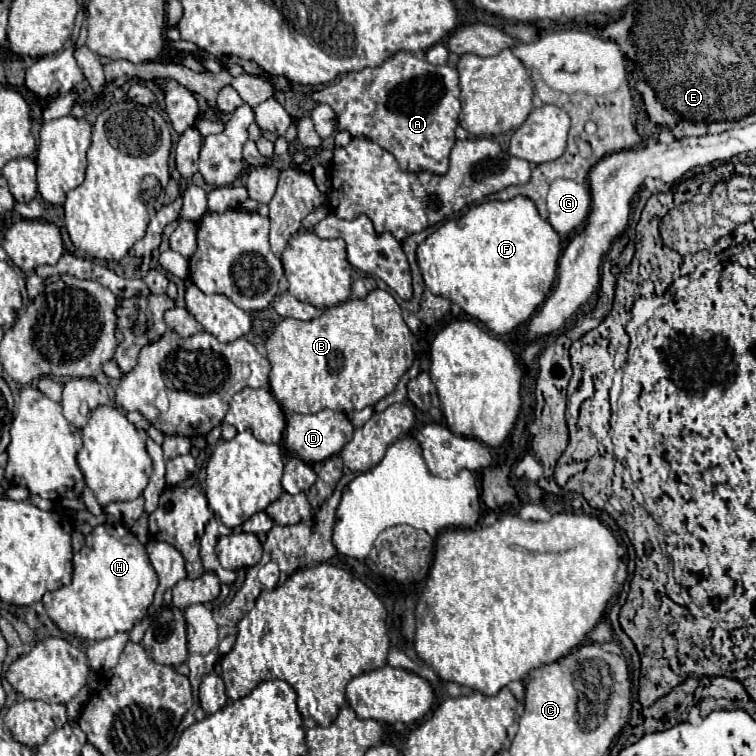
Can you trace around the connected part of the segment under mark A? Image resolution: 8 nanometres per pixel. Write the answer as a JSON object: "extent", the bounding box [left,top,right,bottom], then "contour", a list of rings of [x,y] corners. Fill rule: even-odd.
{"extent":[312,51,460,173],"contour":[[[398,51],[382,65],[374,69],[352,71],[340,77],[334,83],[312,93],[312,99],[320,103],[328,103],[338,121],[338,129],[348,131],[350,135],[364,135],[390,151],[398,165],[404,171],[432,171],[446,173],[448,171],[448,155],[452,145],[456,143],[454,129],[458,127],[460,113],[460,89],[458,89],[458,73],[448,65],[432,65],[426,59],[418,59],[408,51]]]}

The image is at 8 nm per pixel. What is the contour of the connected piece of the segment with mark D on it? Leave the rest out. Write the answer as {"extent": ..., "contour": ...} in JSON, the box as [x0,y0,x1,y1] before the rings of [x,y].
{"extent":[286,409,354,463],"contour":[[[324,409],[312,415],[290,413],[286,421],[286,449],[290,449],[290,453],[298,455],[306,463],[326,461],[328,457],[340,453],[340,449],[352,439],[352,433],[354,433],[354,427],[346,417],[346,413],[338,413],[332,409]]]}

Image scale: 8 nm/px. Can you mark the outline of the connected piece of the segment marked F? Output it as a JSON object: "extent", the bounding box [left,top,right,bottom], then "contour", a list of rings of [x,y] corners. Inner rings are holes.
{"extent":[416,197,560,335],"contour":[[[528,197],[486,201],[470,207],[460,219],[446,221],[416,249],[416,259],[426,287],[456,303],[464,313],[482,321],[492,333],[502,335],[542,305],[556,279],[560,237],[538,215]]]}

